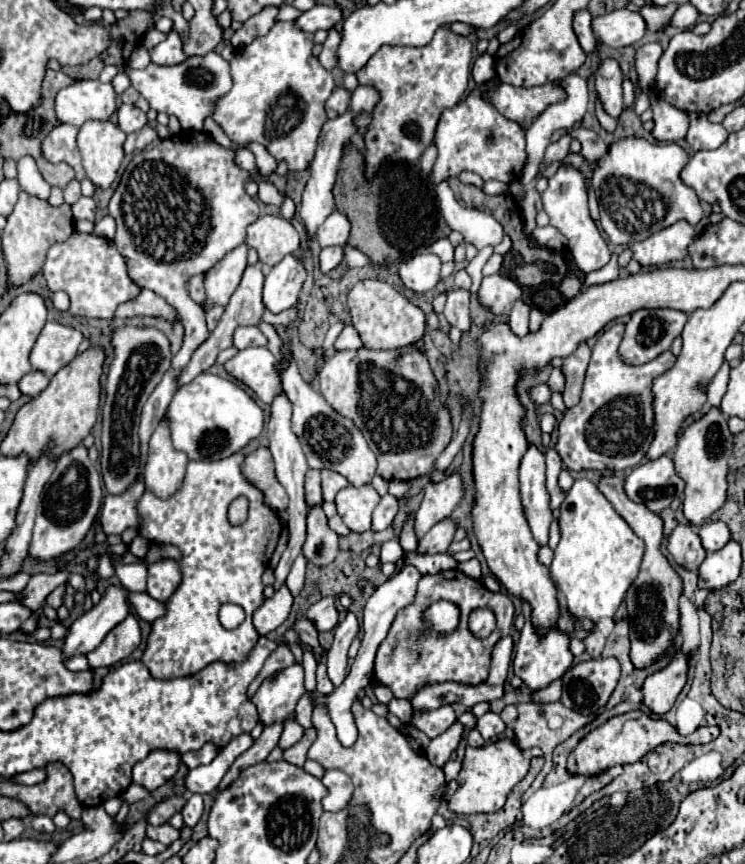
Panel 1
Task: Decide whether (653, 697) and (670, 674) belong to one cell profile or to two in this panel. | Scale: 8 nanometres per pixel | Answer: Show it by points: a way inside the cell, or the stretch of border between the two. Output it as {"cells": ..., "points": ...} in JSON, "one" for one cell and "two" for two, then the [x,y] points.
{"cells":"one","points":[[665,687]]}

